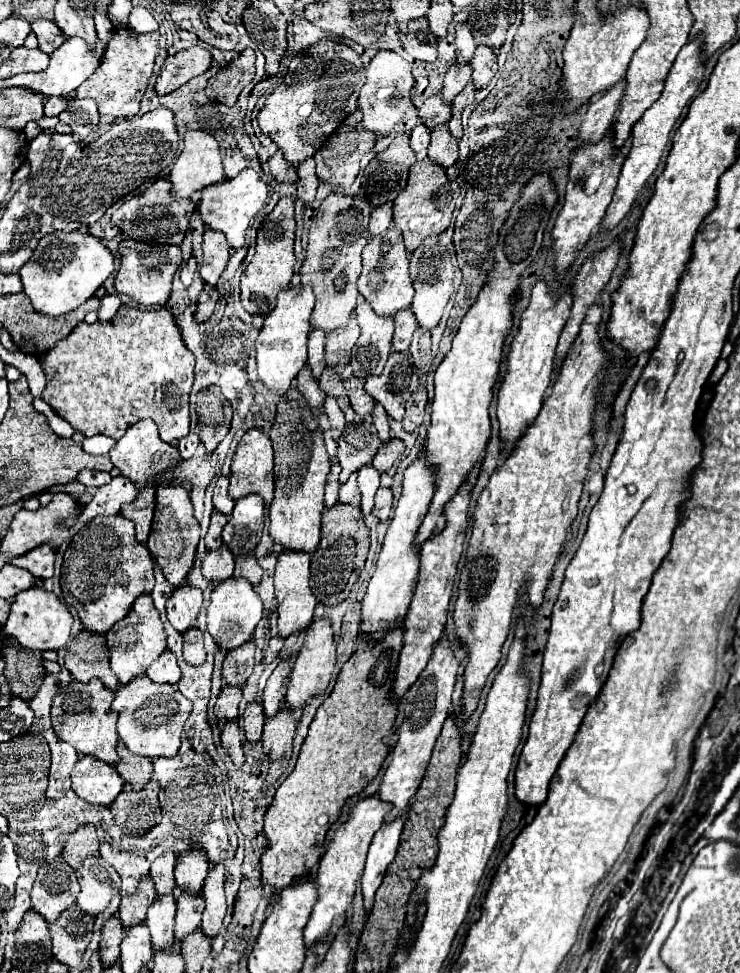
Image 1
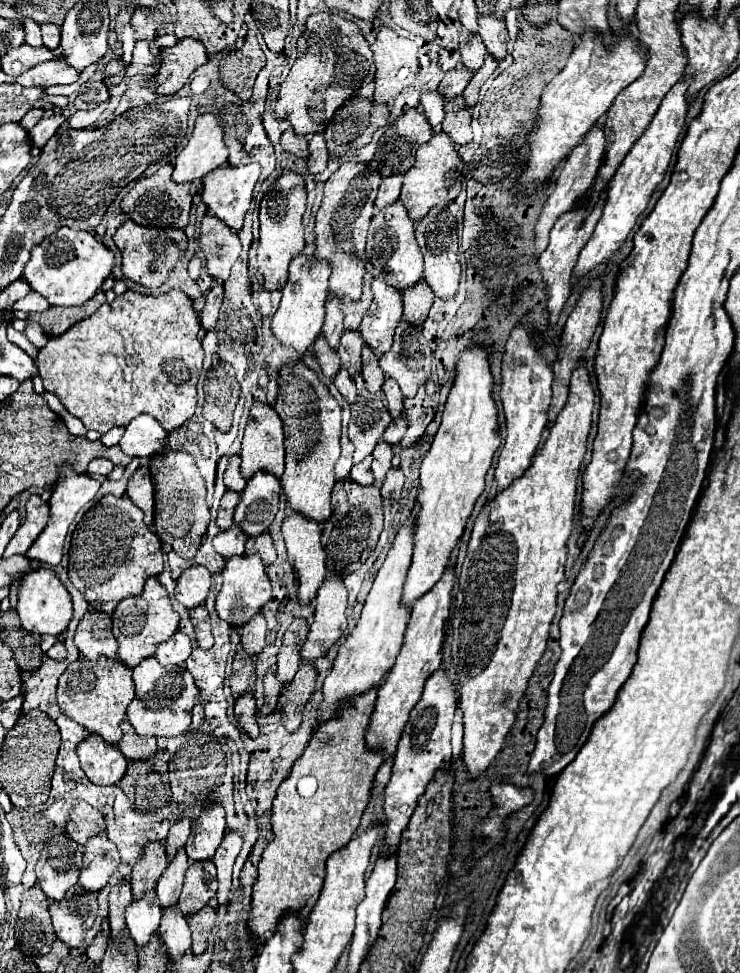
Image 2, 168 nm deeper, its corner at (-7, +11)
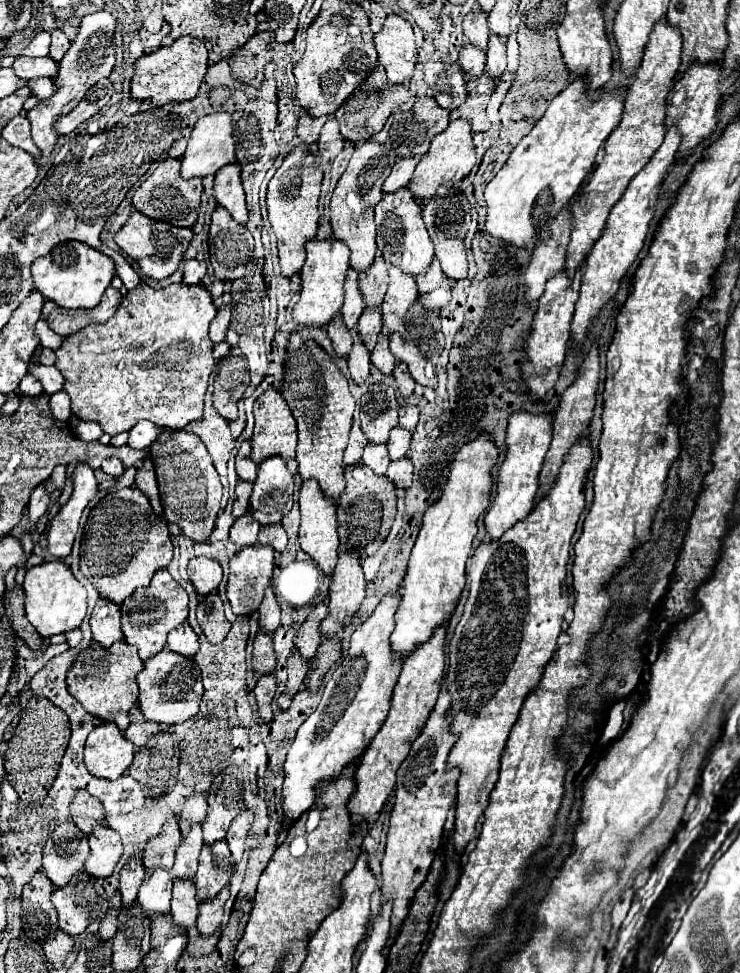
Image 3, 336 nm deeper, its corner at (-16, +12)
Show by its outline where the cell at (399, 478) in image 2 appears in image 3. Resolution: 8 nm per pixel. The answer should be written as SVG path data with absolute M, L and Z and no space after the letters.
M398 459L398 461L392 461L390 467L388 467L388 473L386 477L392 479L392 483L396 487L402 487L402 489L408 489L412 485L412 461L410 459Z

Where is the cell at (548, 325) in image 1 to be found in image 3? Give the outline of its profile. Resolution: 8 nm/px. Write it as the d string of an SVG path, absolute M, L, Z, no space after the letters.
M518 411L510 415L508 431L506 431L506 457L498 471L496 479L496 497L492 507L486 513L486 531L492 541L498 541L514 523L528 517L534 507L534 497L538 491L538 473L542 469L544 455L550 447L552 433L552 415L532 415L526 411Z

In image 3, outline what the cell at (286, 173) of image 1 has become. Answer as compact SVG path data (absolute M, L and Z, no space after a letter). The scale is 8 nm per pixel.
M308 113L302 115L298 119L298 127L296 127L296 133L298 133L300 141L306 143L306 145L316 143L318 141L318 135L320 135L320 129L326 123L326 119L328 119L326 115L322 115L322 117L310 117Z

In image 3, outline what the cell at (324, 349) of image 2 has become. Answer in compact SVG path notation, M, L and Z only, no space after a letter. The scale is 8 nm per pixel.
M340 311L332 317L332 321L328 323L326 331L328 331L328 337L332 339L332 345L334 345L336 355L346 357L348 351L352 349L352 333L350 333L350 329L344 325Z

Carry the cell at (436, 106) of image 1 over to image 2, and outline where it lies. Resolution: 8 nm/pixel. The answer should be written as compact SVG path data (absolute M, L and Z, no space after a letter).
M461 68L461 70L449 70L445 74L445 78L441 80L439 84L439 94L445 98L445 100L451 100L455 96L461 96L465 86L469 84L471 80L471 72L467 72L467 68Z

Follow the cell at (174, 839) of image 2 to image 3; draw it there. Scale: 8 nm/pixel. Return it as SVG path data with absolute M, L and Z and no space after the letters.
M194 793L188 797L188 801L184 803L184 809L180 813L180 829L182 829L182 835L188 833L188 827L192 823L202 823L206 817L206 797L200 795L200 793Z

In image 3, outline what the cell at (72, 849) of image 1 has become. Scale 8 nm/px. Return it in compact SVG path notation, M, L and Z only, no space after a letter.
M78 789L74 795L74 801L70 803L70 815L72 815L72 821L80 827L80 831L90 833L92 827L96 823L102 823L104 819L104 805L88 791Z

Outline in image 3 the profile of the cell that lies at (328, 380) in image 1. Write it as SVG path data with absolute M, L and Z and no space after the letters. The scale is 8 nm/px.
M366 307L360 321L358 321L358 335L364 339L364 345L368 349L374 347L380 331L382 331L382 307Z

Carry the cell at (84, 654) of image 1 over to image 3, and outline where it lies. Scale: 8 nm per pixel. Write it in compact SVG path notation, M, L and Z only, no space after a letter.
M100 597L92 615L90 615L90 627L92 627L92 635L94 639L102 645L108 647L122 637L122 629L120 629L120 607L116 603L112 603L110 599Z

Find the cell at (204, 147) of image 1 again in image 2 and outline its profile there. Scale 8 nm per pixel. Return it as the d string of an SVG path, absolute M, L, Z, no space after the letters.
M201 114L195 122L193 134L187 146L181 150L175 162L173 180L177 184L201 180L211 170L227 164L227 146L223 142L223 130L213 114Z

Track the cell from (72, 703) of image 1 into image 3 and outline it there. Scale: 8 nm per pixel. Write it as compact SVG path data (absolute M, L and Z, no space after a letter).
M92 641L90 647L82 649L68 669L66 687L70 695L94 717L100 721L112 721L124 731L130 723L128 711L138 701L138 683L136 673L142 669L142 659L138 657L138 647L128 645L126 641L116 641L112 647L104 649L96 641Z

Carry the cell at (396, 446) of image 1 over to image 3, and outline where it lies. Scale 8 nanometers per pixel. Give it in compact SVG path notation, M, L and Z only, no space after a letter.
M408 403L400 407L400 427L412 431L418 425L418 407Z

